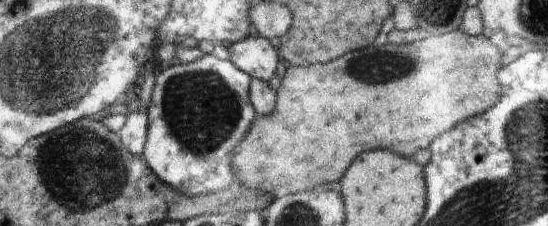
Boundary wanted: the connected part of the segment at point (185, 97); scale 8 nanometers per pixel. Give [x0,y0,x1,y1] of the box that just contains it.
[141,54,257,197]

